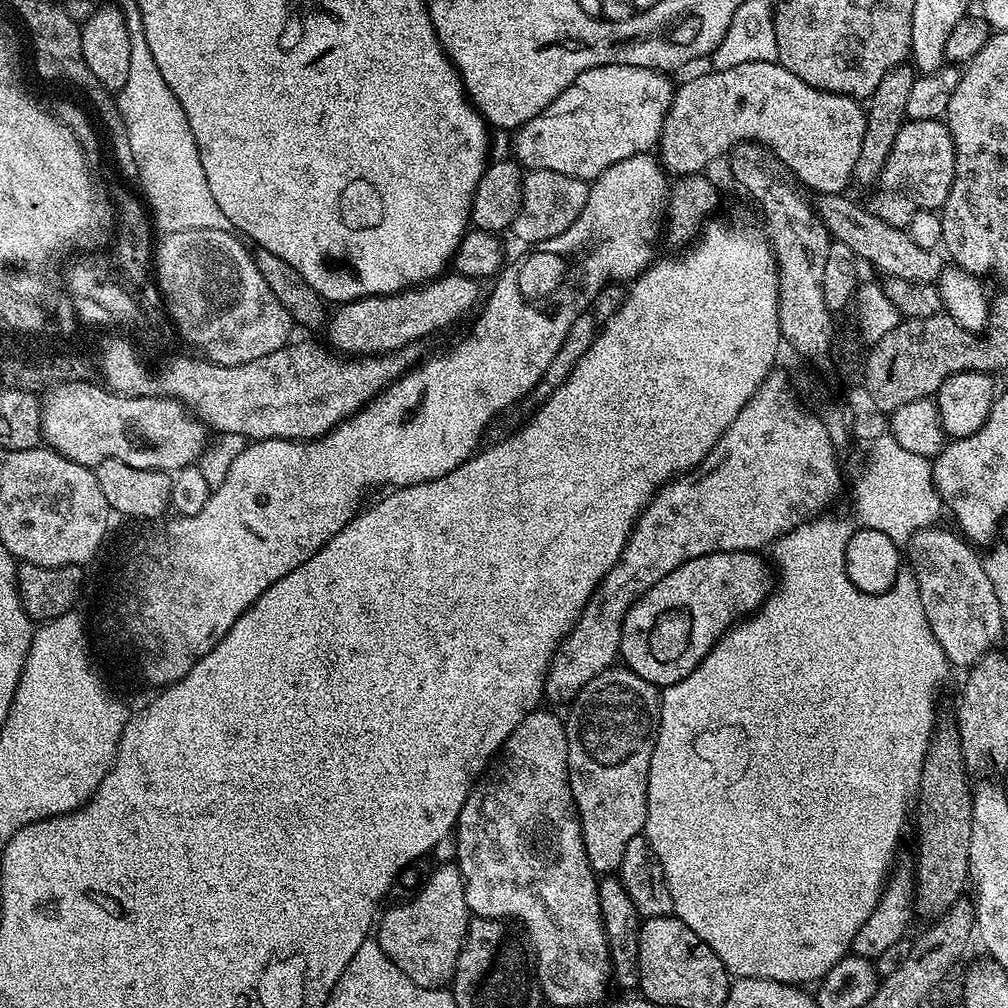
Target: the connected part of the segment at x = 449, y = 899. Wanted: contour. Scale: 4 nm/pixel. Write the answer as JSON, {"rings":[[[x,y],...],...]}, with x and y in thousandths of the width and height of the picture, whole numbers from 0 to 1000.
{"rings":[[[438,856],[430,861],[402,897],[393,897],[376,910],[375,932],[377,941],[399,966],[403,966],[403,970],[407,970],[407,974],[420,980],[440,980],[452,964],[454,946],[464,926],[466,906],[456,862],[451,856]]]}

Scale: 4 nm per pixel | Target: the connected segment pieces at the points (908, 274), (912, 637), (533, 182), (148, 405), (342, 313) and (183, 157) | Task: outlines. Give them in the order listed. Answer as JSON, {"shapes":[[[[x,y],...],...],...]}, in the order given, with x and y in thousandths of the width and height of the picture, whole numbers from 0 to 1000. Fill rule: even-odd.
{"shapes":[[[[828,190],[827,192],[813,192],[809,195],[808,205],[813,213],[813,218],[821,226],[821,232],[826,239],[838,241],[843,244],[853,260],[858,263],[866,262],[871,269],[877,270],[878,275],[887,277],[898,277],[899,280],[911,282],[928,283],[933,277],[933,271],[937,269],[938,262],[932,249],[924,250],[916,246],[907,235],[904,229],[888,226],[875,216],[871,216],[868,210],[860,205],[852,206],[841,192]]],[[[814,510],[814,511],[813,511],[813,512],[811,512],[811,513],[809,513],[809,514],[807,514],[807,515],[804,515],[804,516],[801,516],[801,518],[799,518],[799,520],[793,520],[793,521],[792,521],[792,522],[791,522],[791,524],[786,524],[786,525],[784,525],[784,526],[783,526],[783,527],[782,527],[782,529],[780,529],[780,530],[779,530],[779,532],[775,532],[775,533],[774,533],[774,535],[773,535],[773,536],[771,536],[771,537],[770,537],[770,539],[769,539],[769,540],[767,540],[767,541],[765,541],[765,544],[764,544],[764,549],[765,549],[765,548],[766,548],[766,552],[767,552],[767,553],[766,553],[766,552],[765,552],[765,555],[766,555],[766,556],[767,556],[767,557],[768,557],[768,560],[769,560],[769,556],[768,556],[768,555],[770,555],[770,560],[771,560],[771,562],[772,562],[772,563],[774,563],[774,572],[772,572],[772,573],[771,573],[771,575],[770,575],[770,572],[769,572],[769,575],[768,575],[768,582],[767,582],[767,583],[766,583],[766,584],[765,584],[765,586],[763,586],[763,589],[762,589],[762,592],[760,592],[760,593],[759,593],[759,594],[758,594],[758,597],[757,597],[757,599],[755,599],[755,600],[754,600],[754,602],[753,602],[753,603],[751,603],[751,604],[750,604],[750,606],[749,606],[749,607],[747,607],[747,608],[746,608],[746,610],[745,610],[745,611],[743,611],[743,612],[741,612],[741,613],[739,613],[739,614],[737,614],[737,615],[735,615],[735,616],[733,616],[733,617],[731,617],[731,618],[729,618],[729,619],[727,619],[727,620],[726,620],[726,622],[725,622],[725,623],[723,623],[723,624],[722,624],[722,626],[721,626],[721,627],[719,627],[719,629],[718,629],[718,631],[717,631],[717,633],[715,633],[715,635],[713,635],[713,637],[712,637],[712,638],[710,638],[710,640],[708,640],[708,641],[707,641],[707,642],[706,642],[706,644],[705,644],[705,645],[704,645],[704,649],[700,649],[700,653],[696,653],[696,657],[695,657],[695,658],[694,658],[694,660],[692,660],[692,661],[691,661],[691,663],[689,663],[689,665],[688,665],[688,666],[688,666],[688,667],[686,667],[686,668],[685,668],[685,669],[681,669],[681,673],[677,673],[677,677],[669,677],[669,678],[668,678],[668,679],[664,679],[664,680],[662,680],[662,682],[660,682],[660,683],[659,683],[659,684],[658,684],[658,686],[656,686],[656,687],[655,687],[655,723],[654,723],[654,724],[653,724],[653,728],[652,728],[652,729],[651,729],[651,739],[650,739],[650,740],[649,740],[649,748],[645,748],[645,768],[644,768],[644,769],[643,769],[643,787],[642,787],[642,788],[641,788],[641,815],[640,815],[640,816],[639,816],[639,823],[638,823],[638,826],[637,826],[637,827],[638,827],[638,829],[640,829],[640,831],[641,831],[641,832],[643,832],[643,834],[644,834],[644,835],[645,835],[645,839],[646,839],[646,840],[647,840],[647,842],[648,842],[648,843],[649,843],[649,847],[650,847],[650,848],[651,848],[651,850],[652,850],[652,851],[653,851],[653,855],[657,855],[657,863],[658,863],[658,864],[659,864],[659,866],[660,866],[660,867],[661,867],[661,879],[665,879],[665,891],[666,891],[666,892],[667,892],[667,904],[668,904],[668,906],[669,906],[669,907],[670,907],[670,909],[672,909],[672,910],[673,910],[673,912],[675,912],[675,913],[676,913],[676,914],[677,914],[677,916],[679,916],[679,917],[680,917],[680,918],[681,918],[681,919],[685,919],[685,923],[688,923],[688,927],[692,927],[692,931],[696,931],[696,935],[700,935],[700,938],[704,938],[704,942],[708,942],[708,946],[712,946],[712,950],[713,950],[713,951],[714,951],[714,953],[715,953],[715,954],[716,954],[716,958],[717,958],[717,959],[718,959],[718,961],[720,961],[720,962],[721,962],[721,963],[722,963],[722,964],[723,964],[723,966],[725,966],[725,967],[726,967],[726,968],[727,968],[727,969],[730,969],[730,970],[731,970],[731,969],[737,969],[737,968],[738,968],[738,969],[740,969],[740,970],[754,970],[754,971],[764,971],[764,972],[767,972],[767,973],[768,973],[768,974],[772,974],[772,975],[778,975],[778,976],[782,976],[782,977],[789,977],[789,978],[802,978],[802,977],[800,977],[800,976],[802,976],[802,975],[804,975],[804,974],[805,974],[805,972],[806,972],[806,974],[805,974],[805,976],[806,976],[806,975],[807,975],[807,974],[813,974],[813,973],[813,973],[813,972],[814,972],[814,971],[815,971],[815,970],[816,970],[816,968],[817,968],[817,967],[818,967],[818,966],[820,966],[820,964],[821,964],[821,963],[822,963],[822,962],[823,962],[823,960],[824,960],[824,959],[825,959],[825,958],[827,958],[827,957],[828,957],[828,956],[829,956],[829,955],[831,955],[831,954],[832,954],[832,952],[833,952],[833,951],[835,951],[835,950],[836,950],[836,949],[837,949],[837,948],[840,948],[840,947],[842,947],[842,944],[843,944],[843,941],[844,941],[844,939],[845,939],[845,932],[846,932],[846,931],[848,931],[848,929],[849,929],[849,925],[850,925],[850,923],[851,923],[851,922],[853,922],[853,921],[854,921],[854,919],[856,919],[856,917],[857,917],[857,916],[858,916],[858,915],[859,915],[859,911],[863,911],[863,907],[867,907],[867,903],[868,903],[868,902],[869,902],[869,900],[870,900],[870,899],[871,899],[871,895],[872,895],[872,894],[873,894],[873,888],[874,888],[874,887],[875,887],[875,886],[876,886],[876,885],[877,885],[877,879],[878,879],[878,876],[879,876],[879,874],[880,874],[880,872],[881,872],[881,870],[882,870],[882,868],[883,868],[883,866],[884,866],[884,865],[885,865],[885,864],[886,864],[886,861],[887,861],[887,856],[886,856],[886,857],[885,857],[885,852],[887,852],[887,851],[888,851],[888,849],[889,849],[889,840],[891,840],[891,839],[892,839],[892,837],[893,837],[893,828],[895,828],[895,827],[896,827],[896,825],[897,825],[897,816],[899,816],[899,815],[900,815],[900,813],[901,813],[901,815],[902,815],[902,813],[903,813],[903,803],[904,803],[904,802],[905,802],[905,801],[906,801],[906,798],[907,798],[907,795],[908,795],[908,794],[909,794],[909,793],[910,793],[910,790],[911,790],[911,787],[912,787],[912,784],[913,784],[913,769],[914,769],[914,768],[915,768],[915,760],[916,760],[916,759],[917,759],[917,753],[918,753],[918,752],[919,752],[919,744],[920,744],[920,743],[921,743],[921,741],[922,741],[922,740],[923,740],[923,736],[924,736],[924,735],[925,735],[925,728],[926,728],[926,726],[928,726],[928,725],[929,725],[929,719],[930,719],[930,717],[931,717],[931,711],[929,711],[929,693],[931,693],[931,692],[932,692],[932,690],[933,690],[933,682],[935,682],[935,681],[936,681],[936,679],[937,679],[937,674],[938,674],[938,673],[939,673],[939,671],[940,671],[940,667],[941,667],[941,668],[942,668],[942,660],[941,660],[941,657],[940,657],[940,654],[939,654],[939,653],[938,653],[938,649],[938,649],[938,648],[937,648],[937,646],[936,646],[936,645],[935,645],[935,641],[934,641],[934,640],[933,640],[933,638],[932,638],[932,637],[931,637],[931,633],[927,633],[927,625],[923,625],[923,617],[922,617],[922,616],[921,616],[921,614],[920,614],[920,613],[919,613],[919,605],[915,605],[915,593],[914,593],[914,592],[913,592],[913,586],[912,586],[912,585],[911,585],[911,577],[910,577],[910,576],[909,576],[909,570],[908,570],[908,569],[907,569],[907,568],[905,568],[905,566],[904,566],[904,565],[894,565],[894,566],[893,566],[893,568],[891,568],[891,570],[890,570],[890,571],[889,571],[889,575],[888,575],[888,576],[887,576],[887,578],[886,578],[886,579],[885,579],[885,580],[884,580],[884,581],[883,581],[883,585],[879,585],[879,586],[878,586],[878,587],[876,587],[876,588],[875,588],[875,589],[859,589],[859,588],[858,588],[858,587],[856,587],[856,586],[855,586],[855,585],[851,585],[851,584],[850,584],[850,583],[848,583],[848,582],[847,582],[847,580],[846,580],[846,579],[845,579],[845,578],[844,578],[844,577],[843,577],[843,573],[842,573],[842,572],[841,572],[841,566],[840,566],[840,565],[839,565],[839,542],[840,542],[840,541],[841,541],[841,539],[842,539],[842,538],[843,538],[843,534],[844,534],[844,533],[845,533],[845,529],[846,529],[846,527],[847,527],[847,520],[844,520],[844,518],[843,518],[843,517],[841,517],[841,516],[836,516],[836,514],[835,514],[835,513],[833,513],[833,512],[821,512],[821,511],[822,511],[822,510]]],[[[529,167],[520,171],[518,200],[514,212],[508,218],[506,227],[520,244],[531,244],[546,236],[554,236],[558,228],[565,228],[577,212],[583,195],[584,180],[565,177],[565,173],[554,173],[554,169],[534,169]]],[[[87,375],[67,378],[43,390],[40,432],[47,443],[90,465],[106,456],[116,456],[125,458],[125,462],[137,462],[137,466],[170,470],[197,457],[208,429],[183,402],[166,393],[120,393],[90,379]]],[[[438,272],[424,282],[402,286],[400,290],[389,290],[386,294],[364,294],[336,303],[323,321],[324,340],[334,350],[349,355],[358,351],[393,349],[412,342],[412,337],[435,328],[466,309],[472,301],[472,305],[477,301],[478,290],[476,294],[476,286],[472,283],[475,281],[469,275],[444,273]]],[[[138,14],[127,20],[127,33],[129,74],[125,77],[125,85],[121,85],[117,92],[117,102],[123,118],[123,133],[129,137],[129,149],[133,149],[135,175],[143,186],[141,194],[150,207],[154,225],[159,225],[163,232],[181,228],[230,230],[228,216],[224,216],[216,200],[212,200],[212,192],[208,192],[208,181],[204,181],[204,169],[200,169],[192,129],[188,129],[185,109],[181,109],[173,89],[165,85],[161,69],[157,69],[149,46],[145,46],[145,34]]]]}

